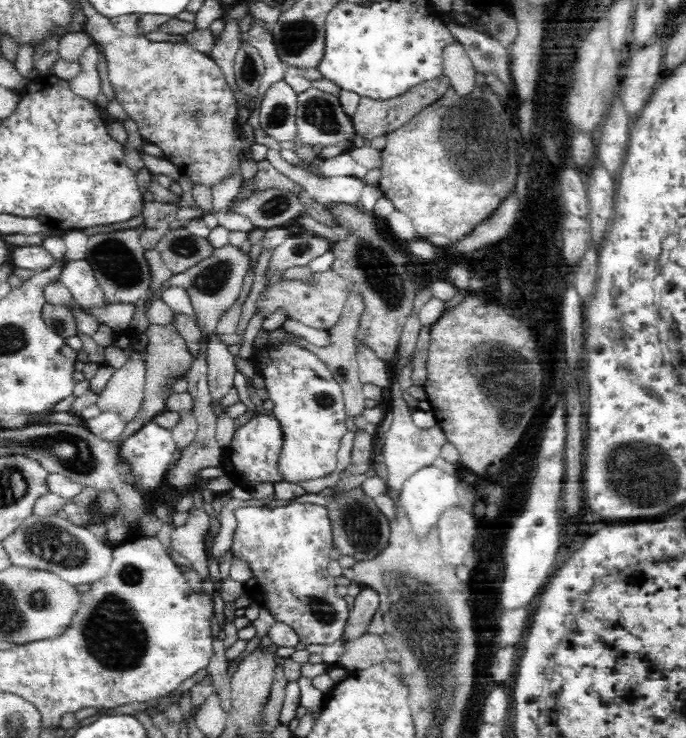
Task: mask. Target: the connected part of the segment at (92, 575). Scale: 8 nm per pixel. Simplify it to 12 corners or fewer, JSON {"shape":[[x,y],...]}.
{"shape":[[32,515],[2,542],[12,564],[74,587],[112,564],[114,545],[57,515]]}

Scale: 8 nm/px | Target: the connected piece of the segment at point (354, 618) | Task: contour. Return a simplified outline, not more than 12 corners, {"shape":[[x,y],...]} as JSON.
{"shape":[[364,587],[355,597],[344,639],[367,634],[380,611],[378,591]]}

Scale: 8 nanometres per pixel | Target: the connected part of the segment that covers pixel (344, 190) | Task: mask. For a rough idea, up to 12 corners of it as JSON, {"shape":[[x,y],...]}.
{"shape":[[270,141],[267,159],[313,202],[361,206],[368,187],[355,176],[322,176],[292,166]]}

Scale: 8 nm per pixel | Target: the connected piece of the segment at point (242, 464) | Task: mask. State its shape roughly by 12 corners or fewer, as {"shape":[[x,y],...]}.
{"shape":[[272,415],[235,431],[224,470],[239,486],[282,481]]}

